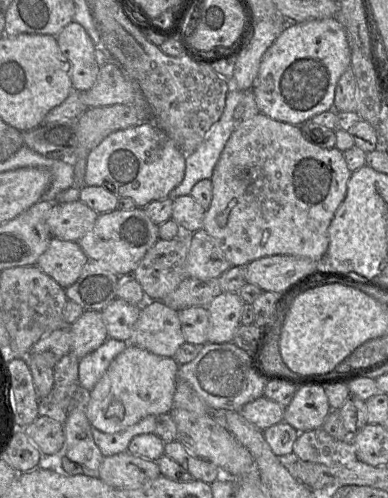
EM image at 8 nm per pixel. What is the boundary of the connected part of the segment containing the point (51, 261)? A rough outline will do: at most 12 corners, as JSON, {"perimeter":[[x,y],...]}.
{"perimeter":[[53,237],[36,265],[66,289],[88,261],[78,242]]}

